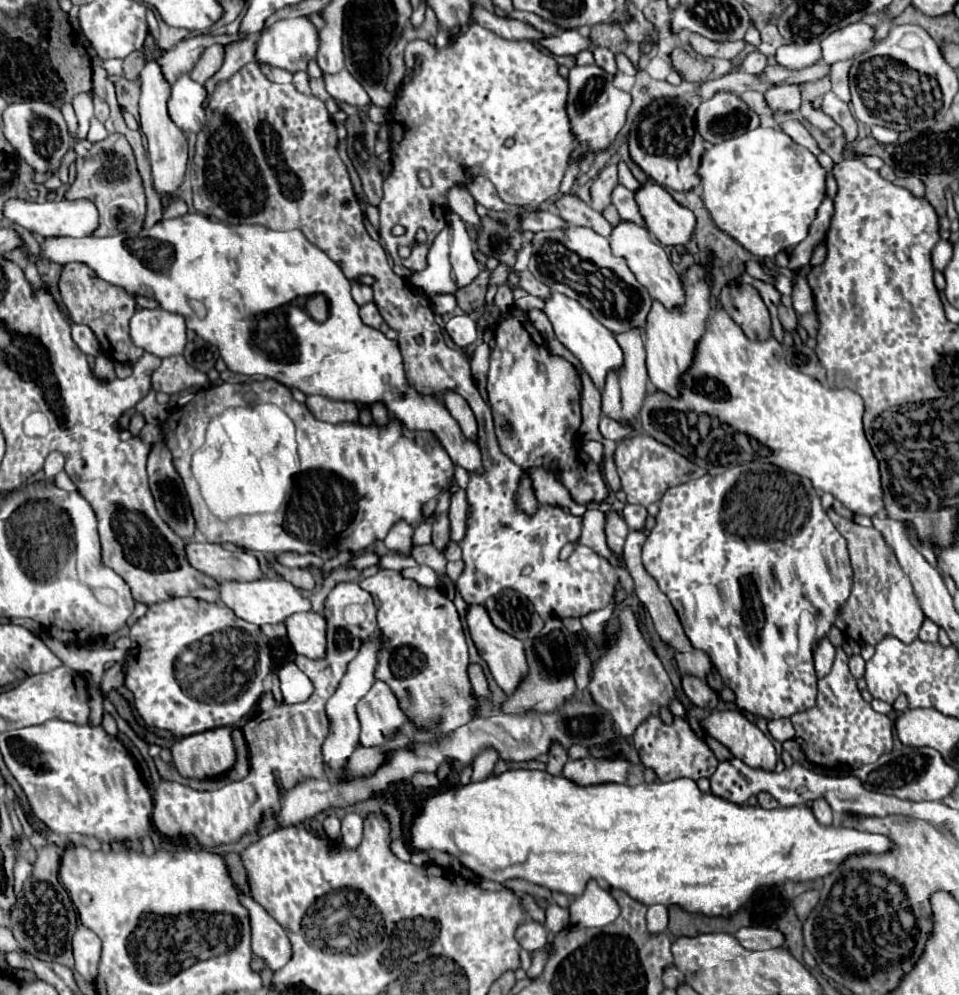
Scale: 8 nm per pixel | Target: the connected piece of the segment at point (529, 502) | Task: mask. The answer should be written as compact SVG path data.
M523 474L523 478L521 478L521 486L519 486L519 492L517 492L517 502L519 502L519 506L521 506L527 514L533 514L533 512L537 510L537 500L535 500L531 482L529 482L529 478L527 478L525 474Z

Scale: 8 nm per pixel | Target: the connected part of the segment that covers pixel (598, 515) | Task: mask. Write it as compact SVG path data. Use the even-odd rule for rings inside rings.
M589 508L585 512L585 516L583 516L583 532L581 532L579 540L581 540L581 544L589 544L601 556L605 556L613 564L617 564L617 558L613 556L613 552L609 550L609 546L605 542L605 512L601 512L597 508Z

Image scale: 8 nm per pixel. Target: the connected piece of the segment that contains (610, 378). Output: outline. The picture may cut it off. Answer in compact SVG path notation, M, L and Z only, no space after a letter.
M623 332L623 336L615 334L619 348L623 348L623 368L609 372L605 380L605 388L601 392L601 412L611 418L619 420L621 424L635 424L639 408L645 400L647 392L647 368L645 368L645 344L643 332Z

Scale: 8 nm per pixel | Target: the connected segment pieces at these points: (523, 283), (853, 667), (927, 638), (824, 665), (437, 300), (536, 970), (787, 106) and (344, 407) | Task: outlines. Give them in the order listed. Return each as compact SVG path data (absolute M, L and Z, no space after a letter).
M515 272L515 274L519 276L517 286L523 288L527 294L533 294L533 296L539 296L539 298L547 298L549 296L551 290L543 282L535 280L535 276L531 272Z
M855 654L849 658L849 670L855 678L861 678L865 674L865 660L861 658L861 654Z
M925 618L923 626L919 630L919 640L923 640L923 642L937 642L937 632L939 632L939 626L933 620Z
M821 638L815 652L813 652L813 662L815 662L815 672L817 678L823 678L829 674L831 666L833 666L833 658L835 658L835 648L829 642L829 638Z
M435 294L431 298L431 306L433 306L433 312L435 314L449 314L455 310L457 302L455 302L455 294Z
M535 950L535 952L531 952L531 968L527 970L527 976L529 978L537 978L543 972L545 960L547 960L547 950Z
M773 86L765 92L765 102L773 112L795 112L801 106L799 88L791 86Z
M307 396L305 404L317 420L331 422L331 424L335 424L335 422L357 422L357 414L359 414L357 404L331 400L325 396Z

